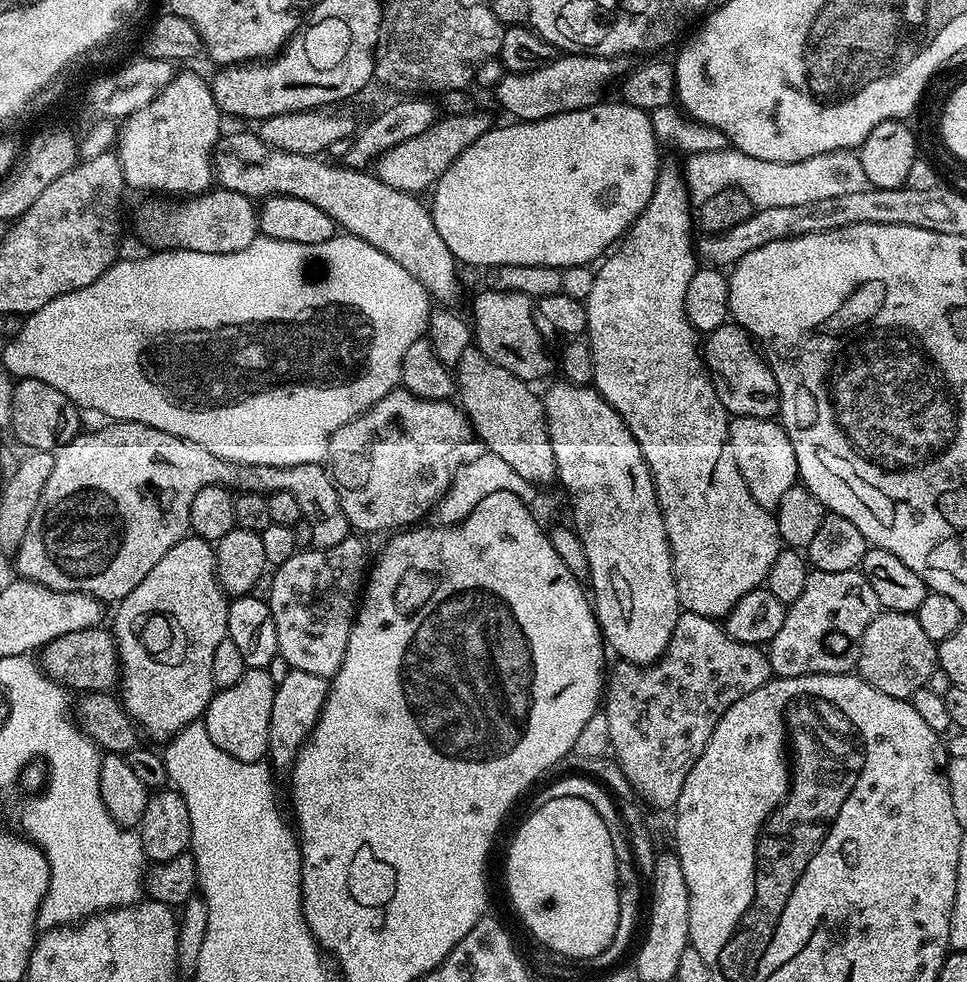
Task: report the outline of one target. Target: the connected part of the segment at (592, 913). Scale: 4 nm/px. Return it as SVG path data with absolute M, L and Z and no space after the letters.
M561 795L533 809L521 822L508 848L508 865L504 868L508 875L508 896L525 926L550 951L584 962L591 961L610 946L620 917L620 885L616 878L610 830L606 830L606 822L602 822L598 810L577 796Z

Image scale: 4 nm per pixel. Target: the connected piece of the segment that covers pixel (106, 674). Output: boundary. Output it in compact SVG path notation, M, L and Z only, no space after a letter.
M105 627L71 631L52 639L41 649L38 663L44 673L57 684L77 692L111 691L119 683L119 656L115 637Z

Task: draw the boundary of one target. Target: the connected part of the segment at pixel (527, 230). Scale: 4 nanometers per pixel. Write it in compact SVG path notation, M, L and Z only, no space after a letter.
M597 102L588 108L560 113L557 116L542 118L540 121L509 123L505 128L499 126L489 128L488 132L482 134L478 142L470 145L444 171L442 178L436 181L434 191L431 193L433 196L432 200L430 199L430 211L434 226L438 226L438 234L442 234L442 242L450 246L450 254L454 254L454 258L461 265L477 264L480 270L487 270L495 264L550 266L563 270L579 264L591 265L592 260L599 261L632 227L632 223L642 214L646 202L650 202L650 194L654 194L658 171L658 159L656 160L658 141L652 130L649 113L623 102L616 102L616 104Z

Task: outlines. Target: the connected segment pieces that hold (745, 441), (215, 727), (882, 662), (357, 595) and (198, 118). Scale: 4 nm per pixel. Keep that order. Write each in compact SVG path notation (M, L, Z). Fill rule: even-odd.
M735 417L728 426L728 446L758 506L774 510L782 502L782 494L794 487L798 480L794 448L786 430L775 419Z
M249 668L234 682L234 686L221 688L208 703L202 717L205 737L212 747L230 758L255 764L268 755L268 735L270 734L270 710L274 706L277 681L272 680L268 668Z
M884 610L872 619L870 626L866 626L862 634L855 671L860 679L877 688L882 694L908 700L918 689L925 687L931 672L937 666L937 645L930 638L926 638L915 615Z
M350 534L338 542L338 546L298 550L271 573L272 589L267 602L274 618L274 630L278 630L278 656L288 663L289 669L306 670L306 674L318 674L325 678L335 676L339 670L370 568L370 556L368 560L368 552L359 539L363 540L359 535Z
M177 71L172 80L146 107L133 113L119 125L114 148L120 157L125 185L144 194L199 194L214 184L214 149L222 139L222 113L216 105L212 85L196 72Z

